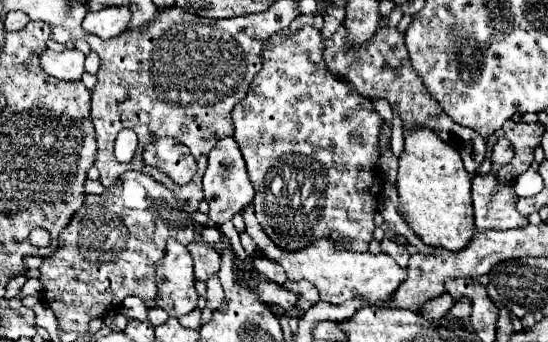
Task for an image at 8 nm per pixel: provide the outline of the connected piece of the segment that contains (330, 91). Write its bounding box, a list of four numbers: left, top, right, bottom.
[232,26,382,252]

